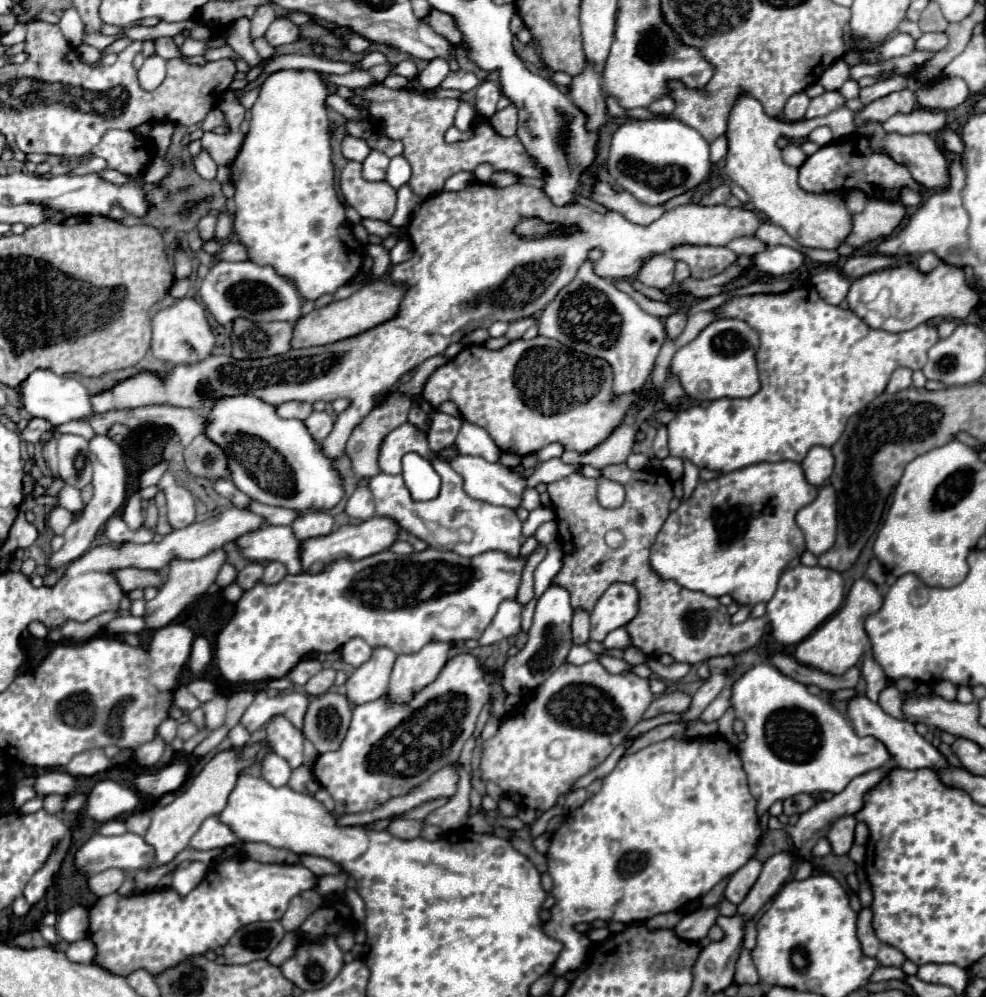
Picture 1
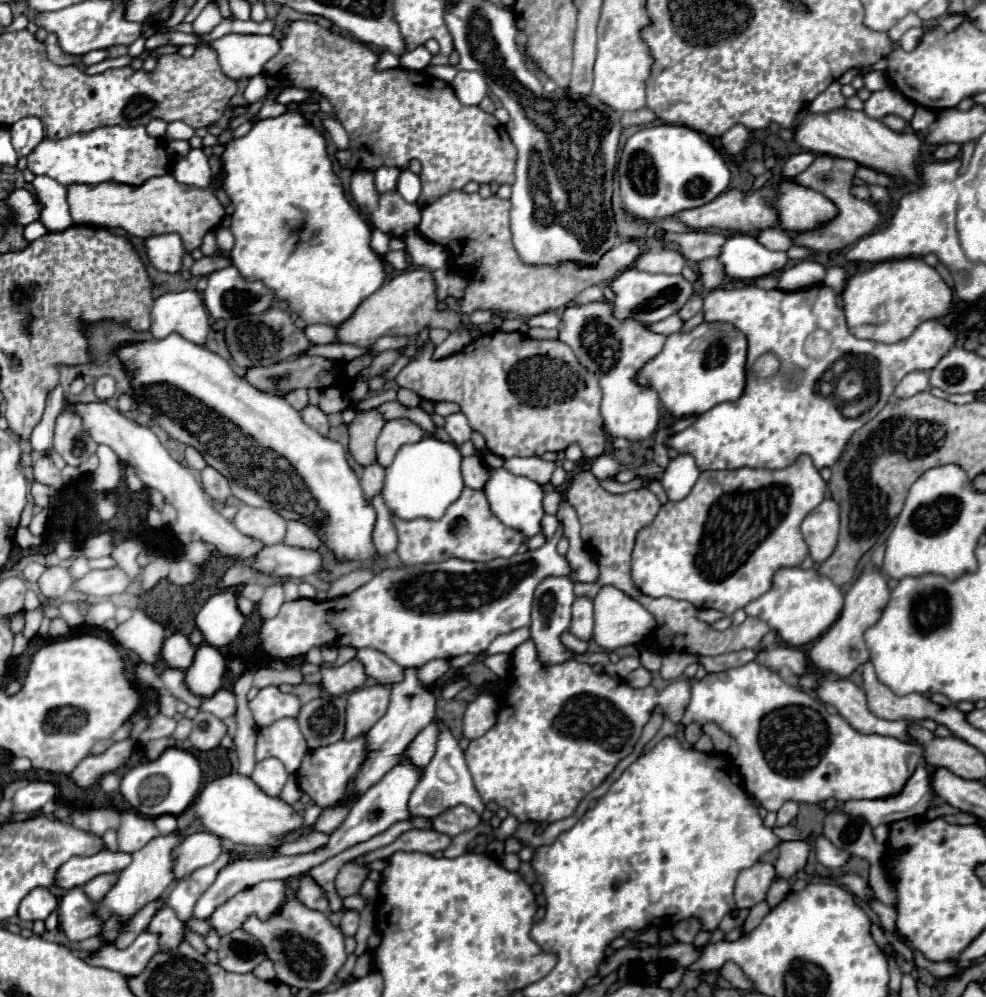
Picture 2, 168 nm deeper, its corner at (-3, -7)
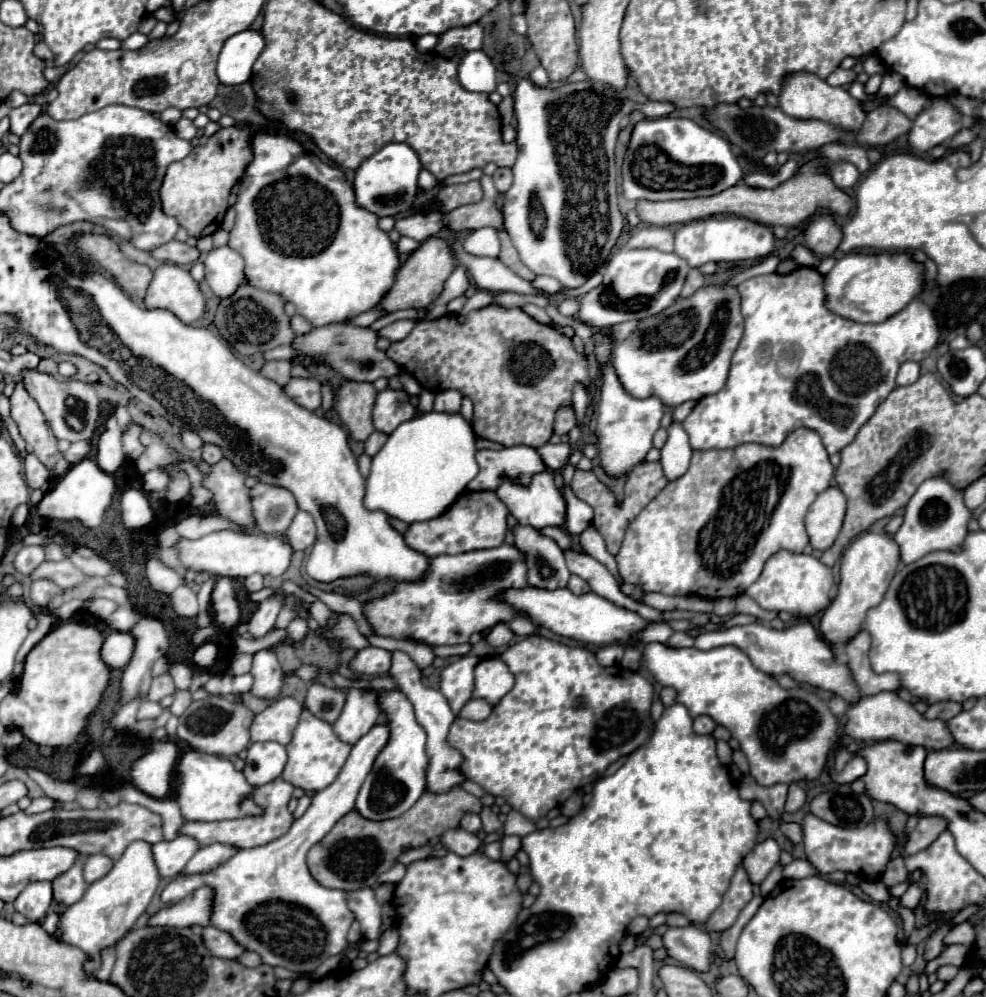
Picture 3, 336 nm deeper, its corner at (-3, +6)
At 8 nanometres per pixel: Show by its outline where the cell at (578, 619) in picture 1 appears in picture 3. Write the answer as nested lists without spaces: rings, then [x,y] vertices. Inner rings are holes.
[[[574,574],[568,580],[568,590],[572,590],[574,594],[586,594],[586,592],[590,592],[588,584],[580,576],[574,576]]]

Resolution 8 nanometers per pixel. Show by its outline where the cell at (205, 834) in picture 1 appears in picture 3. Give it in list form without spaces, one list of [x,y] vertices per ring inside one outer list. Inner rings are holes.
[[[176,836],[174,840],[164,840],[152,846],[154,862],[158,866],[160,878],[172,878],[180,874],[186,862],[196,854],[198,842],[188,836]]]

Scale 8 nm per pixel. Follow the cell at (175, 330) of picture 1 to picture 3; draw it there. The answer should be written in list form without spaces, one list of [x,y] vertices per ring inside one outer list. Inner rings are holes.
[[[160,264],[144,296],[146,308],[164,308],[184,324],[192,324],[204,314],[204,296],[188,270],[176,264]]]

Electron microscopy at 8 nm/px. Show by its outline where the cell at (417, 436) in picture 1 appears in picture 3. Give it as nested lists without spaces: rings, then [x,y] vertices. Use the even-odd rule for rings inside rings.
[[[384,388],[382,392],[378,392],[372,410],[372,420],[376,430],[392,434],[402,422],[412,420],[414,416],[416,408],[410,404],[410,396],[404,390]]]

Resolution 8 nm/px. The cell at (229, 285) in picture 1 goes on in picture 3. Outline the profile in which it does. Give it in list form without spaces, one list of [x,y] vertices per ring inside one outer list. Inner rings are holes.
[[[220,246],[208,252],[204,256],[204,266],[206,282],[210,290],[220,298],[232,296],[238,286],[246,284],[244,260],[230,246]]]

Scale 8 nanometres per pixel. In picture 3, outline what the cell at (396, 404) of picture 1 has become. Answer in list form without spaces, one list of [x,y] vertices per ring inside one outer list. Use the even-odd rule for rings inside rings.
[[[344,382],[336,390],[334,408],[348,428],[352,440],[366,440],[372,432],[372,408],[376,388],[368,382]]]

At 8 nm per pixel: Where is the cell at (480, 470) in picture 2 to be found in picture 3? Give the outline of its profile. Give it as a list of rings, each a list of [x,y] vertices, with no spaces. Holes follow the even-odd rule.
[[[526,444],[500,450],[478,450],[476,460],[480,472],[468,484],[468,490],[496,490],[502,482],[530,486],[532,476],[546,470],[538,450]]]

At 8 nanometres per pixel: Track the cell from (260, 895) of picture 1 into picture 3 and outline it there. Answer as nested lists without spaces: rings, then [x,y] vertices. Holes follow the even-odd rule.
[[[362,888],[356,892],[350,892],[348,898],[350,910],[356,914],[356,920],[362,926],[362,934],[366,940],[376,940],[380,938],[380,918],[382,918],[382,908],[374,896],[372,888]]]

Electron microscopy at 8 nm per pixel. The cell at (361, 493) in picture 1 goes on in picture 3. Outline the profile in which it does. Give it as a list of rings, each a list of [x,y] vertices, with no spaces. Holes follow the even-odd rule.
[[[374,430],[374,432],[368,436],[368,440],[366,440],[366,454],[368,454],[368,456],[374,456],[374,454],[384,446],[386,440],[388,440],[388,434]]]

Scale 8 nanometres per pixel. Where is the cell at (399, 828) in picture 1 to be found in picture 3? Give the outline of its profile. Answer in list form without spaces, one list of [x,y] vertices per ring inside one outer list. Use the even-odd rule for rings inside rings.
[[[456,828],[456,830],[450,830],[442,836],[442,844],[454,852],[454,854],[460,854],[460,856],[470,856],[474,852],[480,850],[482,846],[482,840],[476,836],[476,834],[470,834],[462,828]]]

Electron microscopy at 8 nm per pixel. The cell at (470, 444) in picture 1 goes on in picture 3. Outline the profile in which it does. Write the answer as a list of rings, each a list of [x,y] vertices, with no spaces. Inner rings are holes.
[[[442,390],[436,394],[434,410],[454,414],[460,410],[460,402],[462,402],[462,394],[458,390]]]

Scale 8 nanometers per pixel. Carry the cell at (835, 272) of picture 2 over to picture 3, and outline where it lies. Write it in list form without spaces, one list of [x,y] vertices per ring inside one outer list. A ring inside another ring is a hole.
[[[794,246],[794,250],[790,252],[790,258],[794,258],[798,266],[808,266],[808,268],[816,268],[820,262],[820,258],[814,256],[806,246]]]

